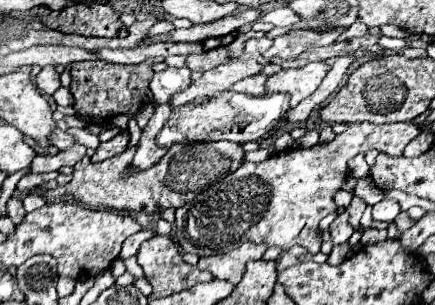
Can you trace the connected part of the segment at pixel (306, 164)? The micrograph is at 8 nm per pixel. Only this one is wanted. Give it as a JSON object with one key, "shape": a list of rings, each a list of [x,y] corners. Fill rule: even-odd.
{"shape":[[[353,123],[347,131],[335,137],[331,143],[319,143],[309,149],[291,149],[281,151],[263,163],[243,163],[235,173],[227,175],[219,183],[211,185],[207,191],[199,193],[195,201],[185,203],[177,209],[177,243],[183,253],[195,253],[199,257],[207,253],[225,253],[227,247],[239,245],[239,241],[253,241],[253,243],[265,243],[269,247],[281,247],[283,251],[301,245],[311,253],[319,253],[321,237],[317,235],[319,221],[337,211],[337,203],[333,201],[333,195],[341,189],[345,175],[347,175],[347,163],[357,153],[377,149],[381,153],[387,153],[391,157],[403,155],[405,145],[417,137],[419,127],[411,123],[387,123],[387,125],[373,125],[373,123]]]}

